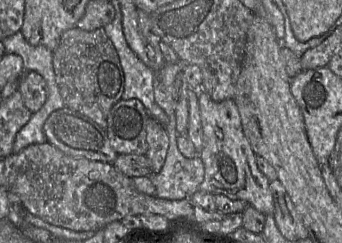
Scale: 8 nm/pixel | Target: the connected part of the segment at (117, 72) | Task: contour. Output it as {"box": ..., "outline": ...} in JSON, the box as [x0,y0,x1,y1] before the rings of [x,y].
{"box":[53,27,124,129],"outline":[[[76,27],[65,31],[53,50],[53,69],[65,107],[107,129],[110,110],[122,100],[124,73],[117,51],[104,28],[86,31]]]}

